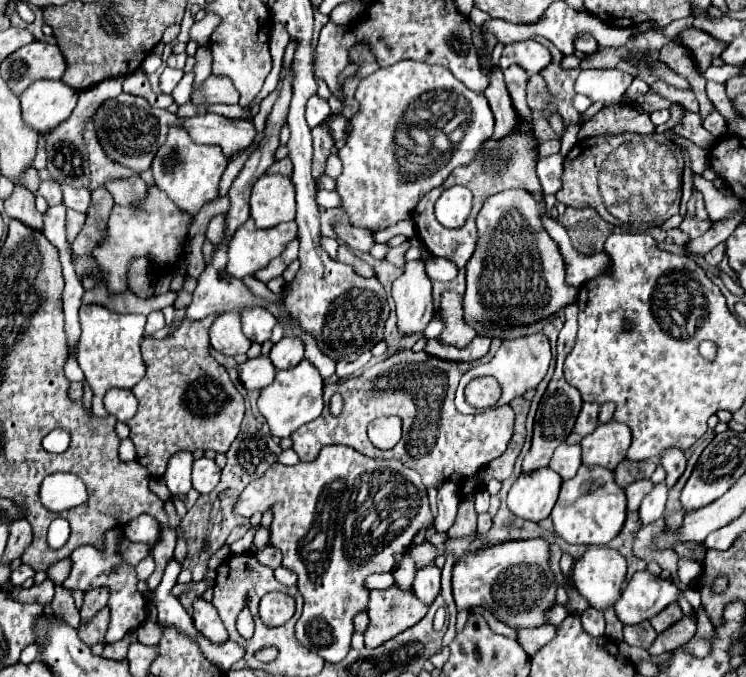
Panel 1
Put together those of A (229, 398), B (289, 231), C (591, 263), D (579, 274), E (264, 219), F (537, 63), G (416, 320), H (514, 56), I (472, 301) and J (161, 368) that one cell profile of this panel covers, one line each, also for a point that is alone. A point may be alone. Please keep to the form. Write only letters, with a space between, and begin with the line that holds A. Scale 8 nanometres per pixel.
A J
B
C D
E
F H
G
I

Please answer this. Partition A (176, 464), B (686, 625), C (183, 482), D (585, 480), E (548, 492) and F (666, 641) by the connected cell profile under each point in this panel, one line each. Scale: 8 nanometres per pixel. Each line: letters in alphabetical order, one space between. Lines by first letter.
A C
B F
D
E

